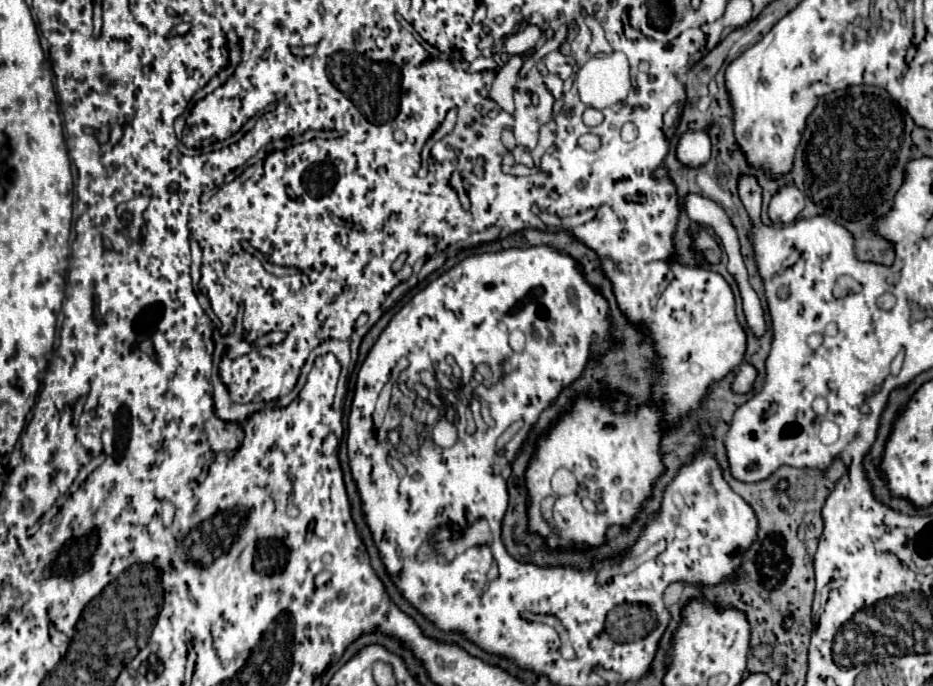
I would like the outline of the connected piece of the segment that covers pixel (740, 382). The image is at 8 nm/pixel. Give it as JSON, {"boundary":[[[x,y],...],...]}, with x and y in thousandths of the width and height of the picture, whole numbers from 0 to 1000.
{"boundary":[[[794,529],[788,544],[788,567],[792,573],[801,573],[805,567],[809,550],[811,550],[811,541],[807,535],[803,535],[801,529]]]}

